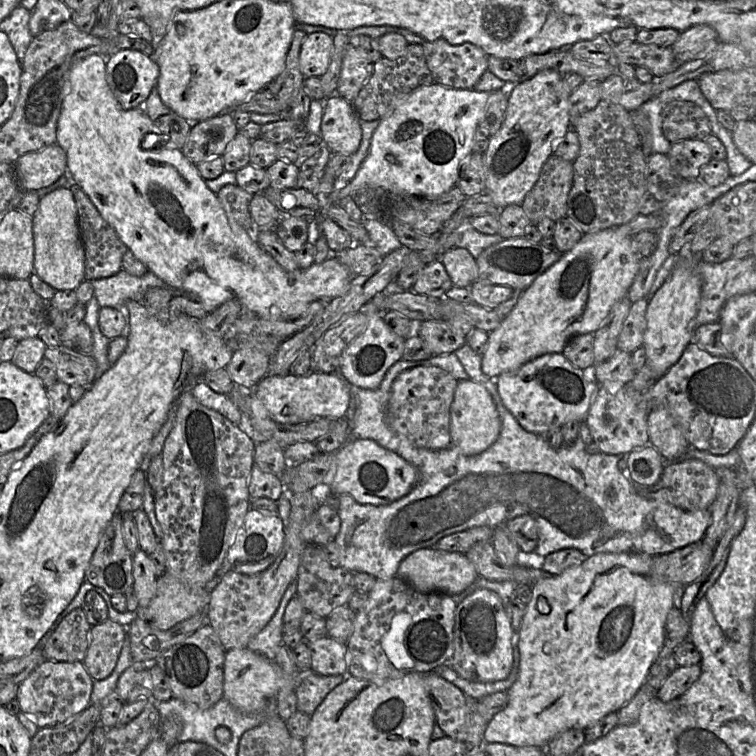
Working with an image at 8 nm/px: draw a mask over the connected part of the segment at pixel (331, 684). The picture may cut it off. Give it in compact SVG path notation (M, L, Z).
M300 671L296 688L297 710L312 716L328 693L342 683L346 676L348 672L345 675L322 676L314 671Z

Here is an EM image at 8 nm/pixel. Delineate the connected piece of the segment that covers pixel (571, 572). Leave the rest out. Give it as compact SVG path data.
M637 552L600 553L587 557L560 575L542 578L532 586L532 598L526 607L519 629L520 665L517 680L506 691L508 703L506 707L496 713L488 722L484 732L485 743L502 743L513 746L545 747L558 733L567 729L586 729L594 725L606 715L617 712L636 695L649 677L649 670L658 657L666 640L665 624L669 611L673 607L680 609L683 591L678 583L663 582L651 573L652 555Z

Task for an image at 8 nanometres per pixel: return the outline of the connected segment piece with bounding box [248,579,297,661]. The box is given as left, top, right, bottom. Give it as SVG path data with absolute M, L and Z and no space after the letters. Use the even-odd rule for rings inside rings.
M297 579L286 589L280 605L269 623L248 644L248 648L275 661L279 647L283 643L283 617L291 599L296 595Z

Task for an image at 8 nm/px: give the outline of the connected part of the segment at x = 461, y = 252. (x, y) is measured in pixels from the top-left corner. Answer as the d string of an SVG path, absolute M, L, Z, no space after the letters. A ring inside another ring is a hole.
M458 246L447 250L441 256L441 261L454 286L469 288L478 279L476 259L464 247Z

